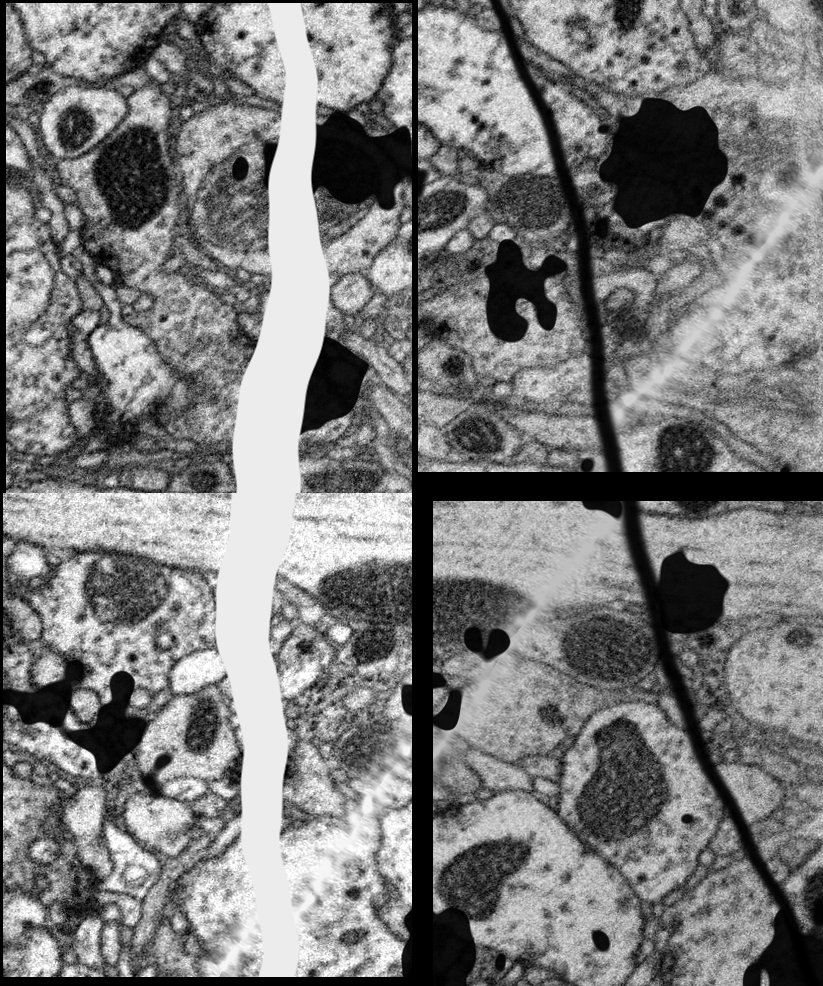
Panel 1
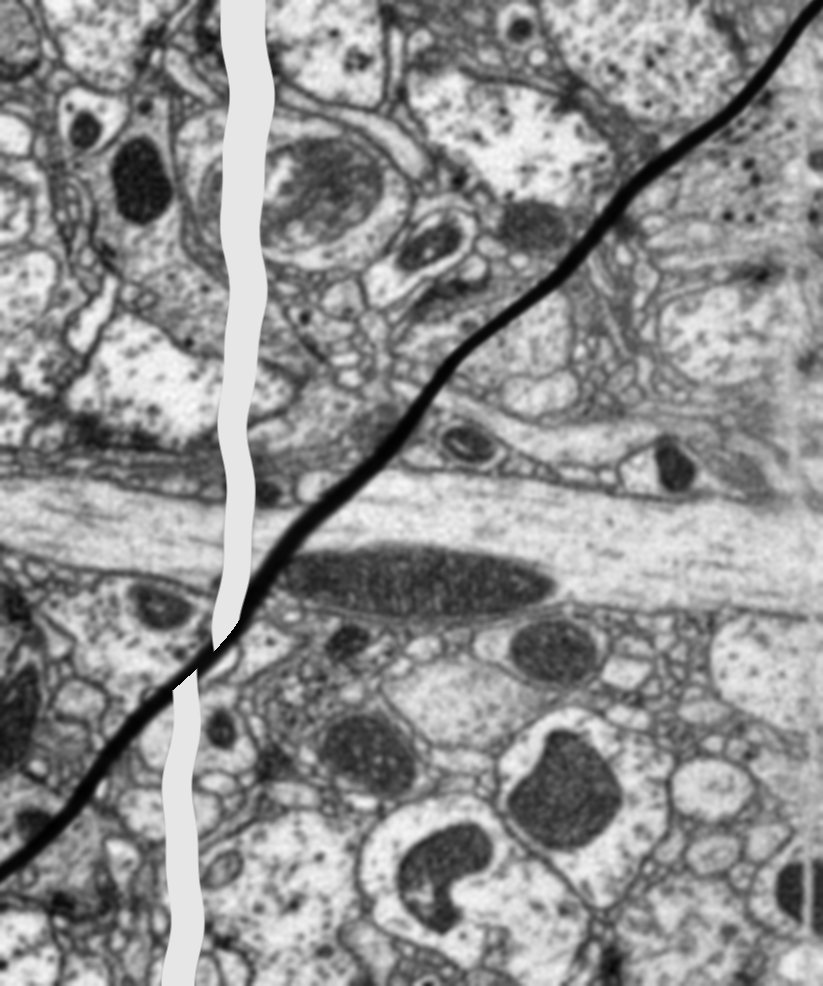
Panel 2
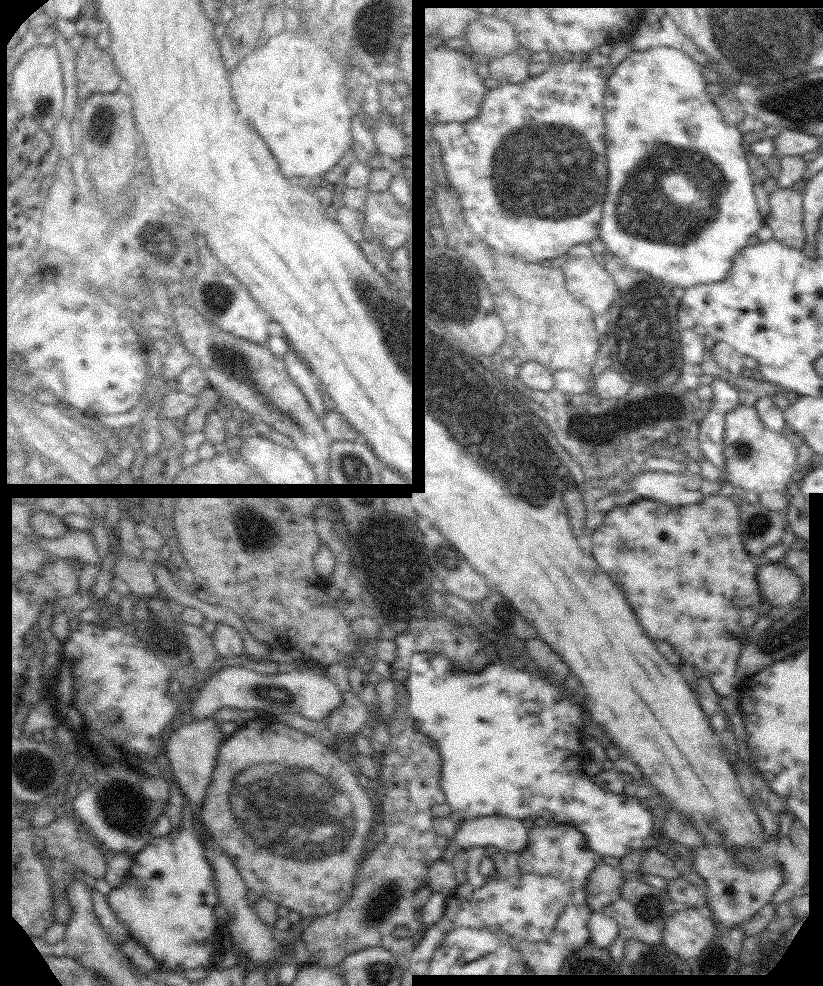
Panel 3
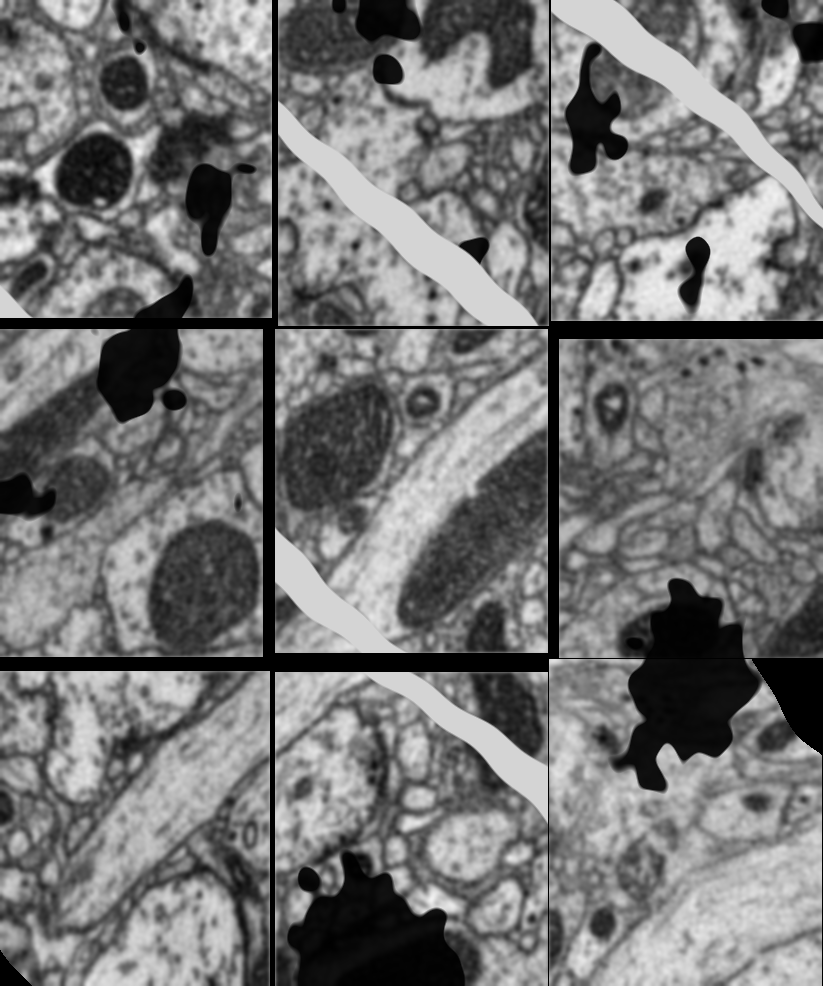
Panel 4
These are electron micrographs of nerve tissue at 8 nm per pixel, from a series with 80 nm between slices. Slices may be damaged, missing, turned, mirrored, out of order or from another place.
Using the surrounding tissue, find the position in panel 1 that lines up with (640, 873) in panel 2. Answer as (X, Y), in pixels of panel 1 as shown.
(700, 870)

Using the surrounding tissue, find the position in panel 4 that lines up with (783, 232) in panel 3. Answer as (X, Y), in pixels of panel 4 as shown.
(434, 160)

